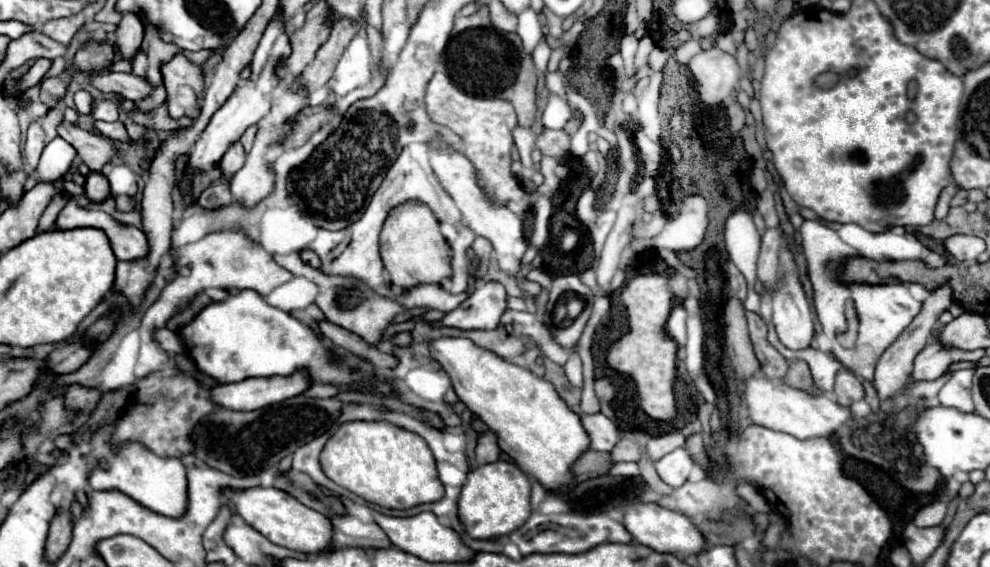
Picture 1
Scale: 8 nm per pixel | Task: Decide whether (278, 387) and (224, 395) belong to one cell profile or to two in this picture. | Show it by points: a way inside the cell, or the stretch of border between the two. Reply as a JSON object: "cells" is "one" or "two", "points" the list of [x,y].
{"cells":"one","points":[[225,396]]}

